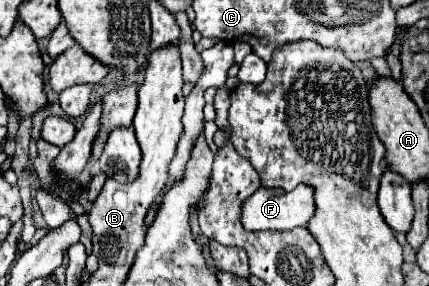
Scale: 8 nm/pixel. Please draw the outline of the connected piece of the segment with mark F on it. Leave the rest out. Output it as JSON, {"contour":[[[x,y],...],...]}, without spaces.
{"contour":[[[297,186],[291,192],[281,188],[259,188],[241,206],[241,224],[245,230],[291,230],[297,226],[307,226],[311,214],[315,212],[315,200],[311,198],[309,186]]]}

